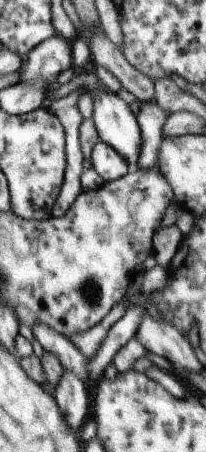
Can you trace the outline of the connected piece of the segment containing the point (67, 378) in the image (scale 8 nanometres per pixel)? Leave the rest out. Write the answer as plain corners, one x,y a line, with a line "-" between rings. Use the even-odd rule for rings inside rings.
62,369
61,379
53,389
52,397
71,431
77,431
81,427
85,415
90,411
90,398
87,397
85,388
83,381
77,375

